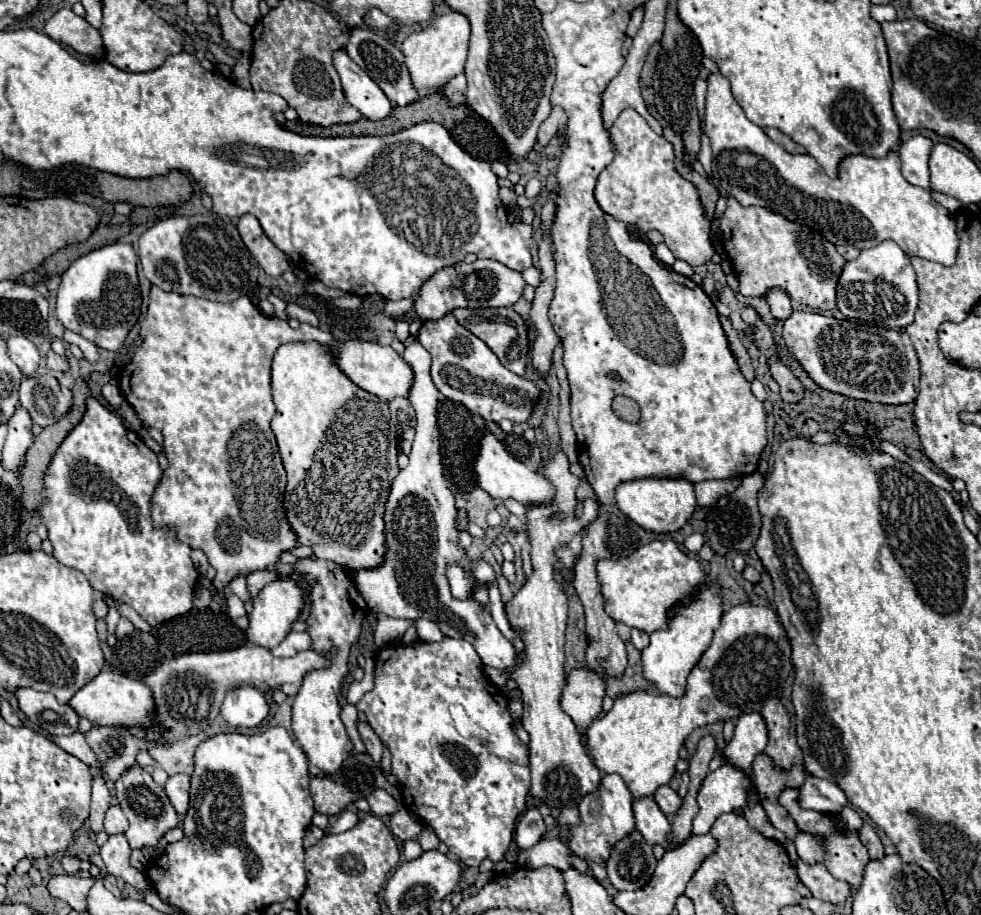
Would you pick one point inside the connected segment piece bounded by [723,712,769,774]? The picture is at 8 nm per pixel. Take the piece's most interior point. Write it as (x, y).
(750, 738)

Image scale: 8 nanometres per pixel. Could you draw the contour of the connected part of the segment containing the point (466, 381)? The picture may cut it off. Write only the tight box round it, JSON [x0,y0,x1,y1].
[419,314,541,424]

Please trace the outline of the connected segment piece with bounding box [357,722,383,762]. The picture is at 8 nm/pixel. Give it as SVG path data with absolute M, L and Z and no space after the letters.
M357 722L357 730L361 734L361 740L367 748L367 754L371 758L375 758L375 762L381 762L381 754L383 754L383 742L379 740L379 736L373 732L373 728L367 722Z

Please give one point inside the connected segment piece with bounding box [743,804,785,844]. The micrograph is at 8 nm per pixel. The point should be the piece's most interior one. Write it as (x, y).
(756, 816)

